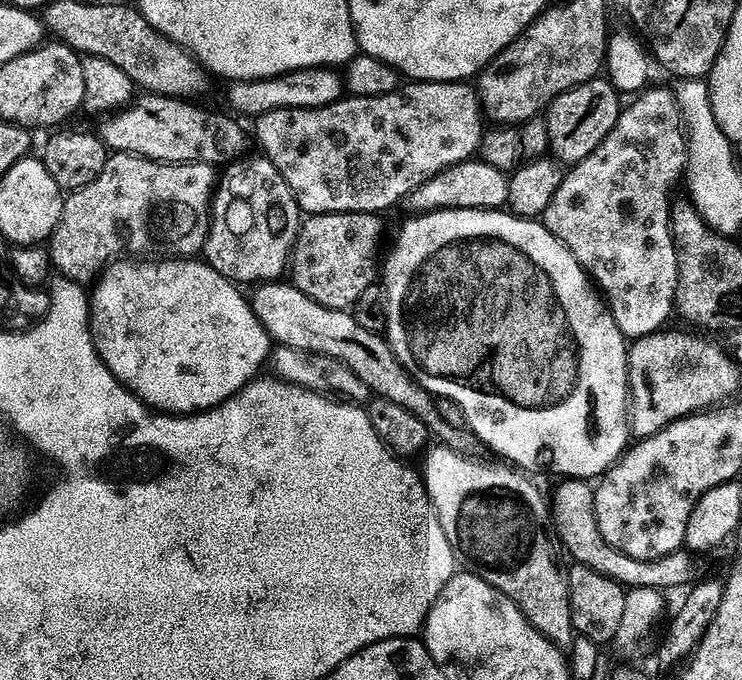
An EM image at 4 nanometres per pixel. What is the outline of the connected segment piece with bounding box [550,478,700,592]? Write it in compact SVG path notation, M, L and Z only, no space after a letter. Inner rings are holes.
M575 478L567 479L561 484L563 485L559 488L554 500L552 499L550 518L557 541L566 552L568 550L577 565L592 569L604 577L610 577L626 588L648 587L668 592L689 587L699 581L699 557L689 549L680 549L662 560L653 560L650 563L632 559L614 550L602 537L602 532L598 528L595 489L587 481ZM662 578L684 578L684 580L672 582L671 588Z

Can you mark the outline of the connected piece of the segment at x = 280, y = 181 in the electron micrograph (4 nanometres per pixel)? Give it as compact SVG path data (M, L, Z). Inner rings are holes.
M281 173L274 174L270 186L278 186L274 190L274 200L282 200L282 206L270 212L270 218L262 216L262 212L258 212L254 206L244 206L242 192L236 192L236 198L227 202L226 210L214 210L214 219L208 229L208 240L204 244L202 256L210 267L218 270L218 274L237 286L261 286L283 281L296 251L296 238L302 227L300 206Z

